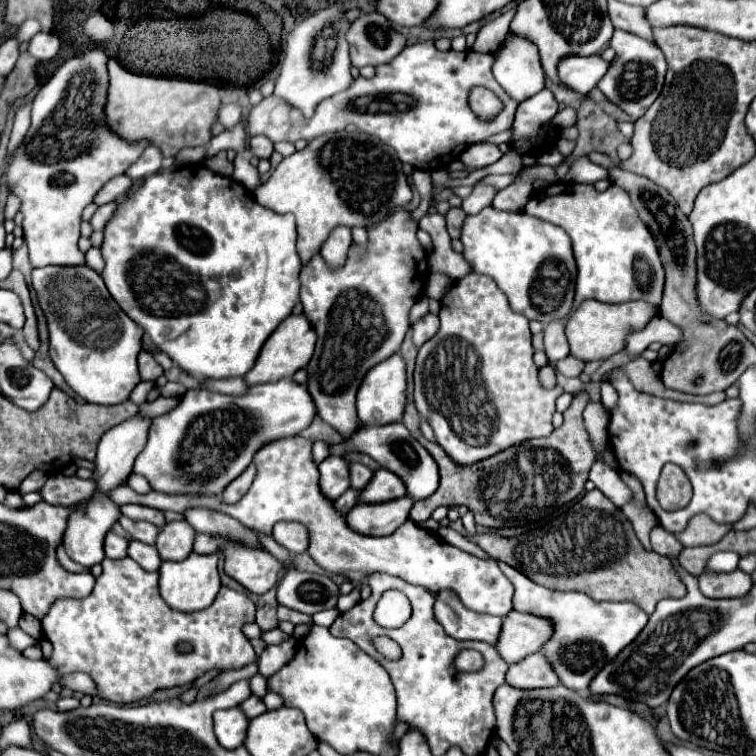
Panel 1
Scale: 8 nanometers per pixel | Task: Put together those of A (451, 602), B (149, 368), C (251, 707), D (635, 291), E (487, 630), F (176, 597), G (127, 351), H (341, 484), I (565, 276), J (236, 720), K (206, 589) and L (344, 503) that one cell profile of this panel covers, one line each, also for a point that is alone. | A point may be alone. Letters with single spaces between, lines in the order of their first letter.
A E
B
C
D
F K
G
H
I
J
L

